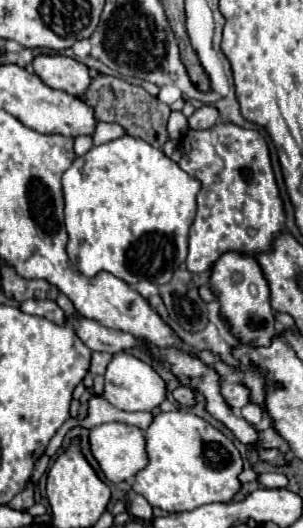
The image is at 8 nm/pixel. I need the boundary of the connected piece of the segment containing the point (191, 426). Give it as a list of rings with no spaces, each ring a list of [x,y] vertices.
[[[163,412],[155,416],[153,424],[145,432],[149,464],[137,474],[133,490],[141,494],[151,506],[157,506],[165,512],[189,512],[203,504],[211,502],[231,502],[233,496],[241,490],[239,474],[243,472],[243,460],[235,444],[217,428],[213,428],[203,418],[191,412]]]

